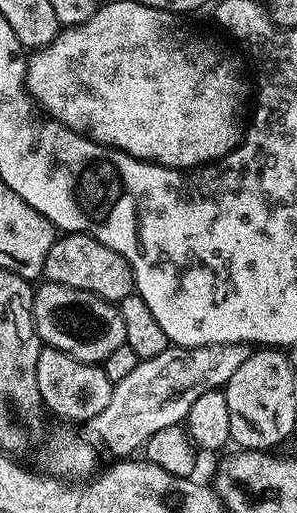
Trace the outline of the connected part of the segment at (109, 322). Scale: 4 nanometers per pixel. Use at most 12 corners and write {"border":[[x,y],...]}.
{"border":[[48,281],[33,293],[44,346],[101,365],[125,343],[118,304]]}

